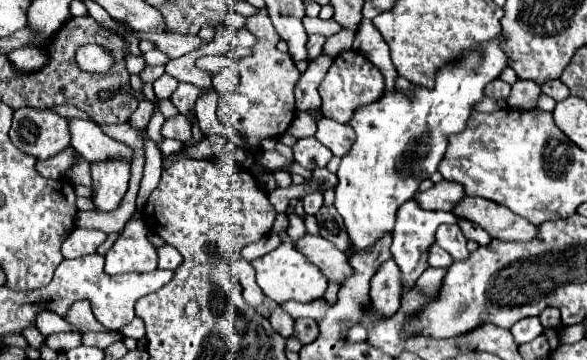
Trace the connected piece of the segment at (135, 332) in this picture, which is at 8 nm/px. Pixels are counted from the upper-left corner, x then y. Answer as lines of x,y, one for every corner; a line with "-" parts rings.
134,317
134,321
130,321
124,329
122,329
124,337
132,337
132,339
142,339
144,337
144,321
140,317

